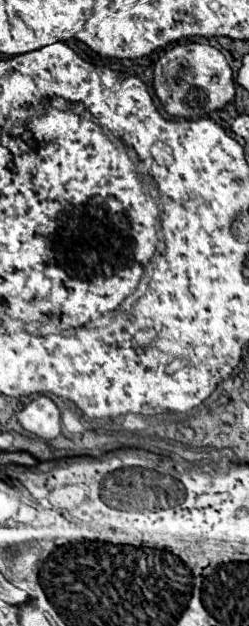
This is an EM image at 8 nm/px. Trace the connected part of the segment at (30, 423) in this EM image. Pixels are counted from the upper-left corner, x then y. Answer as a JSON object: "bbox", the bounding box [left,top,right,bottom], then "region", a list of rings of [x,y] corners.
{"bbox":[18,395,60,439],"region":[[[40,395],[18,413],[18,423],[40,439],[54,439],[60,435],[60,411],[56,403]]]}

